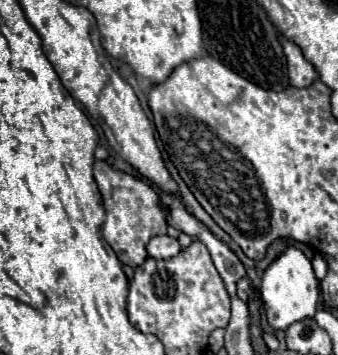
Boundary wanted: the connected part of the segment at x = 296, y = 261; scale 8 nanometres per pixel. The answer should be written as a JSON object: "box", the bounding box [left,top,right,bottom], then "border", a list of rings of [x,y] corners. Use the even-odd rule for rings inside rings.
{"box":[260,246,320,330],"border":[[[286,246],[284,252],[266,268],[260,284],[262,300],[266,306],[268,324],[274,330],[286,330],[292,322],[314,316],[320,300],[320,280],[312,270],[312,262],[296,246]]]}

